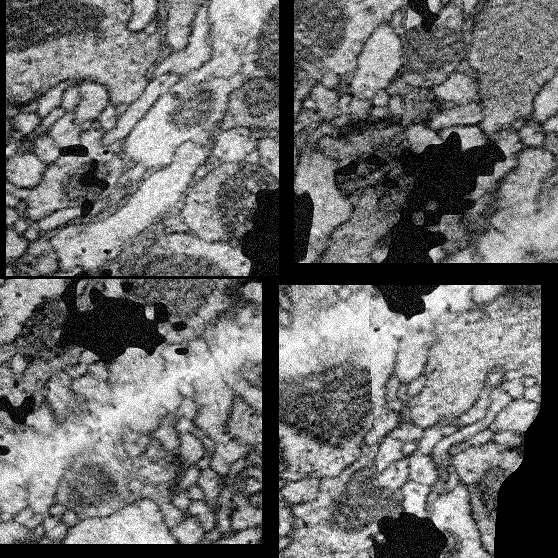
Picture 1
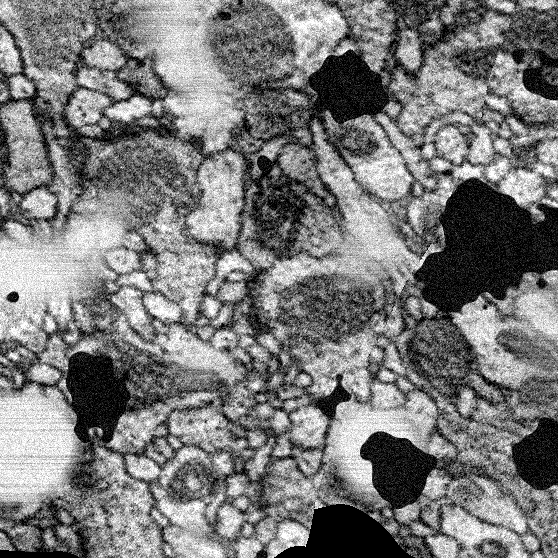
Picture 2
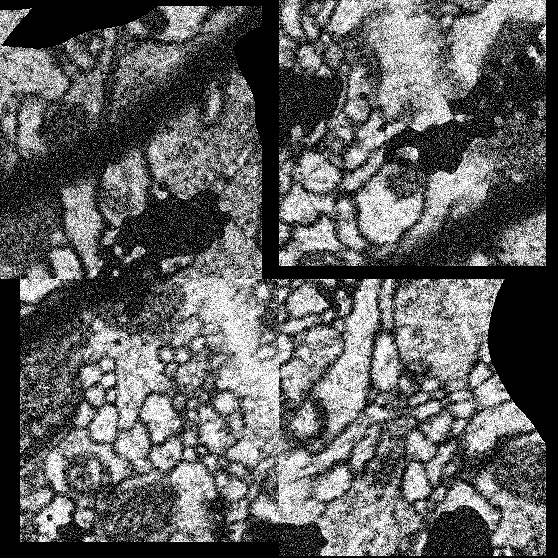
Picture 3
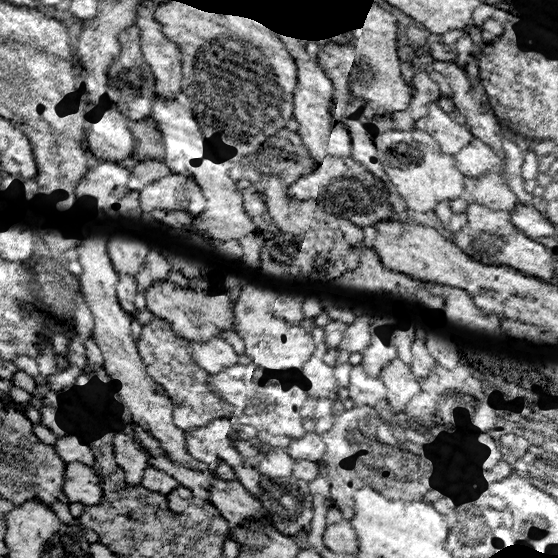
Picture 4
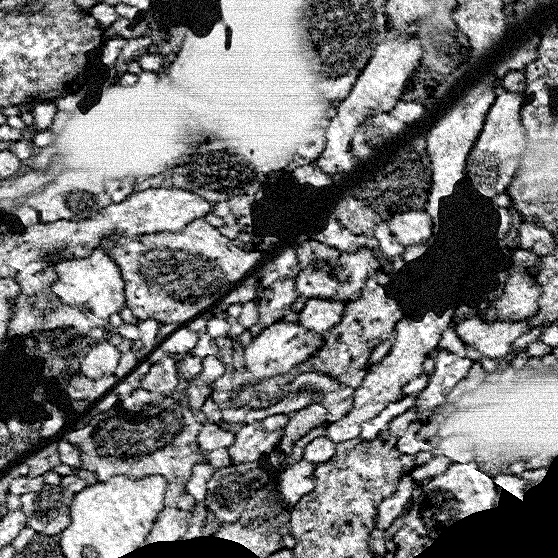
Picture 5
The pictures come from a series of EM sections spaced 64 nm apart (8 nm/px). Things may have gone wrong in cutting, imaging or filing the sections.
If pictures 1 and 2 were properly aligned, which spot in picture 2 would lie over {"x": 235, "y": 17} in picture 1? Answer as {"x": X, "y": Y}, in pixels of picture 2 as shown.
{"x": 318, "y": 36}

